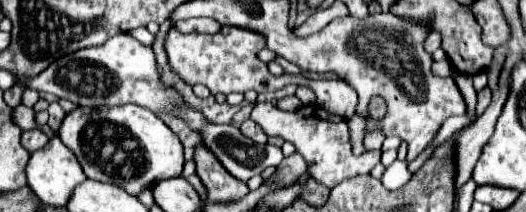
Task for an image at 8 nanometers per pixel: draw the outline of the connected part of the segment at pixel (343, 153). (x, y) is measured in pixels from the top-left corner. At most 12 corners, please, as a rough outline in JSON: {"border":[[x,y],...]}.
{"border":[[255,104],[251,120],[305,158],[325,188],[369,174],[381,152],[353,156],[347,120],[315,104],[283,112]]}

